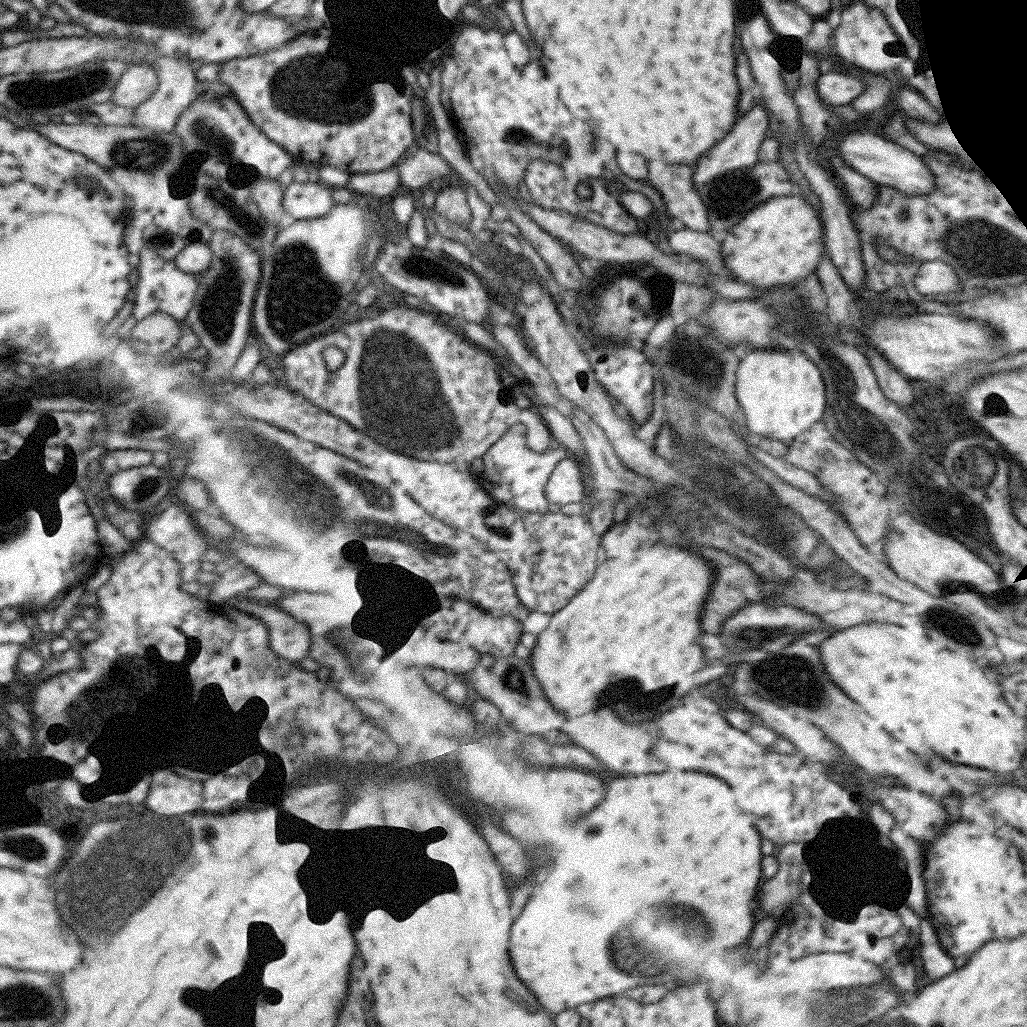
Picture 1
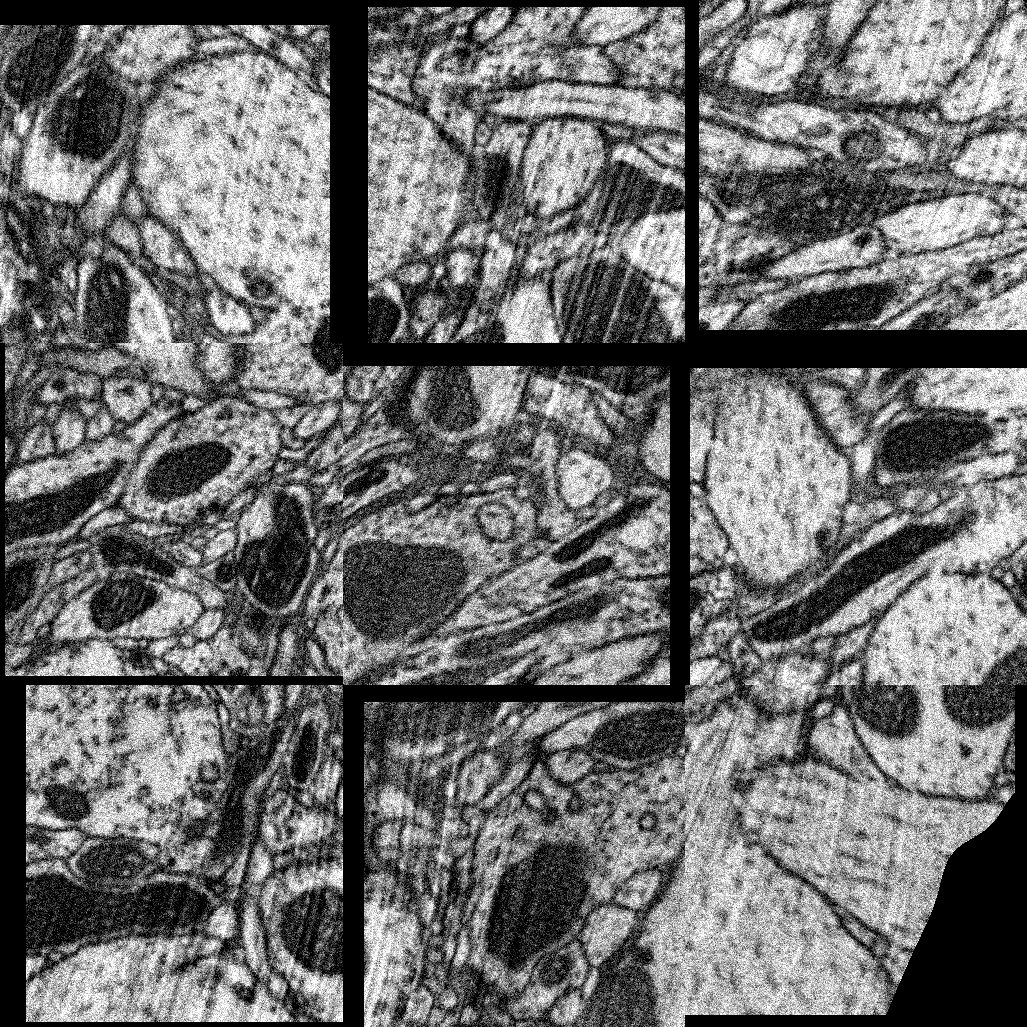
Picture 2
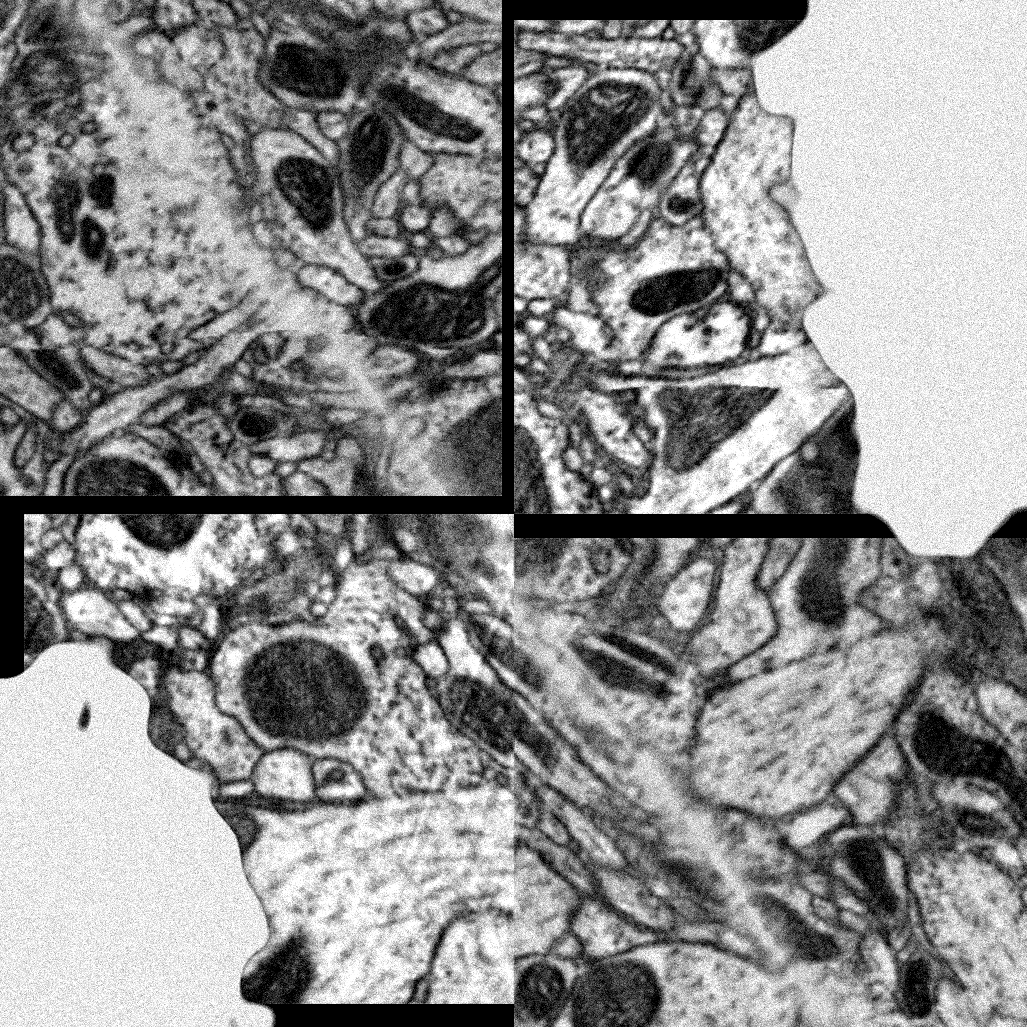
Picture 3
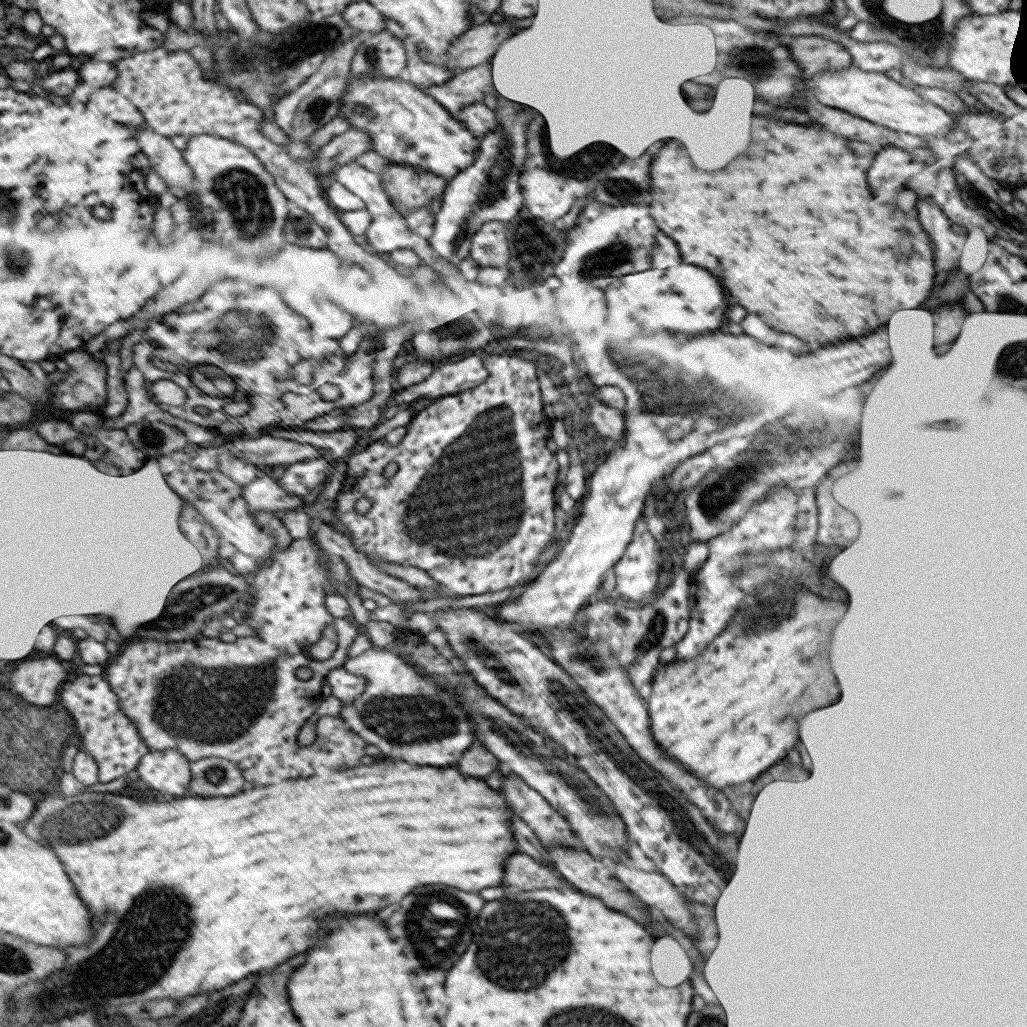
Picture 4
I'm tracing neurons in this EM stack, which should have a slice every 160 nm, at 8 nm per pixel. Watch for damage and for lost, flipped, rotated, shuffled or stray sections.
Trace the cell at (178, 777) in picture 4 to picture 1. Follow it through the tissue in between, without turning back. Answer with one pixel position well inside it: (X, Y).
(172, 796)

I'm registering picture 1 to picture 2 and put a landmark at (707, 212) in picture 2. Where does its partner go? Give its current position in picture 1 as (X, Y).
(827, 402)

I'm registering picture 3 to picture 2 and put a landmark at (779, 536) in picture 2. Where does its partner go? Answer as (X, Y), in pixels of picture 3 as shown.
(698, 791)

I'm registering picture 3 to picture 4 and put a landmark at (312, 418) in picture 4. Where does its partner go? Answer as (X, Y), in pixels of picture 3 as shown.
(355, 407)

